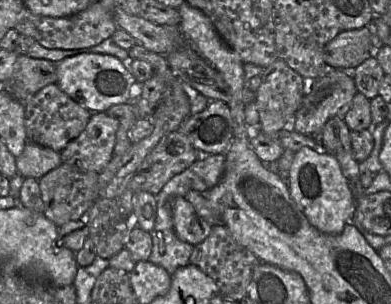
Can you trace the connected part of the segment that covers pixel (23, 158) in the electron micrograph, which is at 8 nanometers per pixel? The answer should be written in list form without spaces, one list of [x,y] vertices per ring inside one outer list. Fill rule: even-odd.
[[[31,142],[26,143],[23,152],[16,158],[18,173],[24,178],[37,180],[62,163],[60,152]]]

